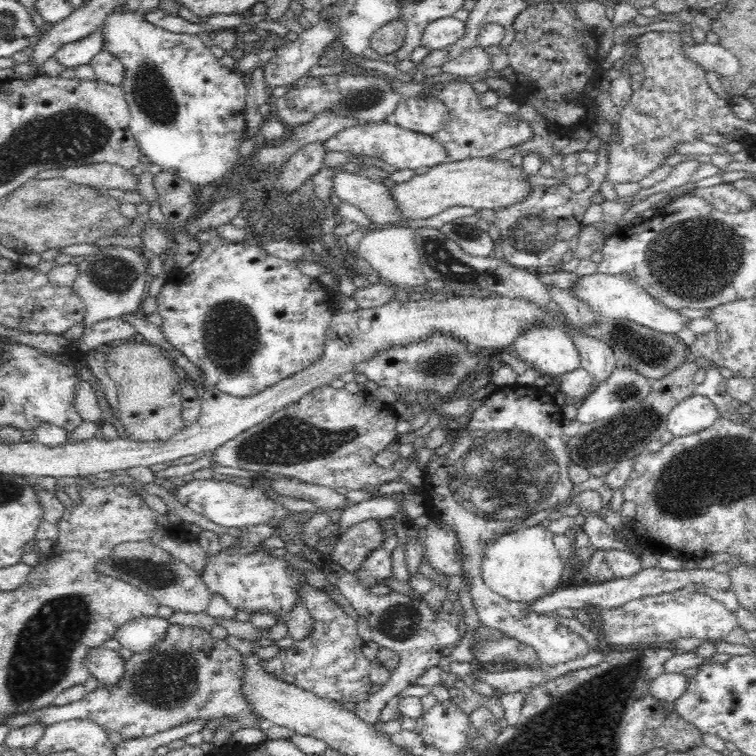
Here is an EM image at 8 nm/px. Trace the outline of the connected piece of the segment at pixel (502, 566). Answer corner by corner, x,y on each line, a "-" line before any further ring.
542,525
523,526
511,533
504,533
497,536
492,542
487,544
483,553
482,560
482,580
486,586
499,596
517,603
532,603
538,597
547,595
548,593
562,587
564,576
567,573
567,565
561,558
558,550
554,547
552,541
553,533

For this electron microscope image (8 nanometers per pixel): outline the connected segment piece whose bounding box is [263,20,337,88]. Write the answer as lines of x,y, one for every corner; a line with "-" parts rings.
320,20
316,26
309,29
300,29
299,36
294,41
285,41
281,47
275,48
274,56
263,66
266,85
272,88
291,86
300,77
306,76
312,66
318,64
324,56
324,48
337,39
335,26
327,20

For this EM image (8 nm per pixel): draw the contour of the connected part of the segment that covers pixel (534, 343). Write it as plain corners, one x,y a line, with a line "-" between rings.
535,325
525,334
519,334
519,338
513,344
516,347
515,356
535,369
543,380
548,377
573,372
581,367
580,356
573,344
573,340
559,329

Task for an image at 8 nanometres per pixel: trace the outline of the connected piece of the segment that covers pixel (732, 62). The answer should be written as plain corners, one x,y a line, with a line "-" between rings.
719,43
684,44
683,53
694,64
699,64
707,72
716,72
718,76
732,78
740,70
736,55

